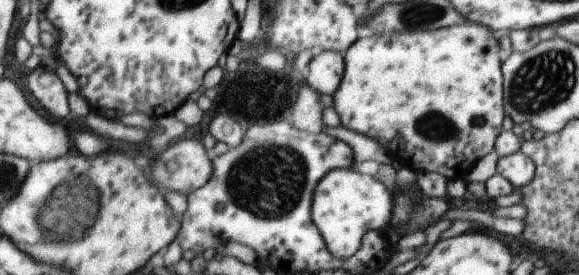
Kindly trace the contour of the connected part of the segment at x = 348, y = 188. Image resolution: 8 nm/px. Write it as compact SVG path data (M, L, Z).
M351 169L330 170L320 180L312 194L312 220L325 237L325 244L333 256L350 258L357 254L361 240L369 231L382 231L390 224L394 213L394 194L377 177Z

